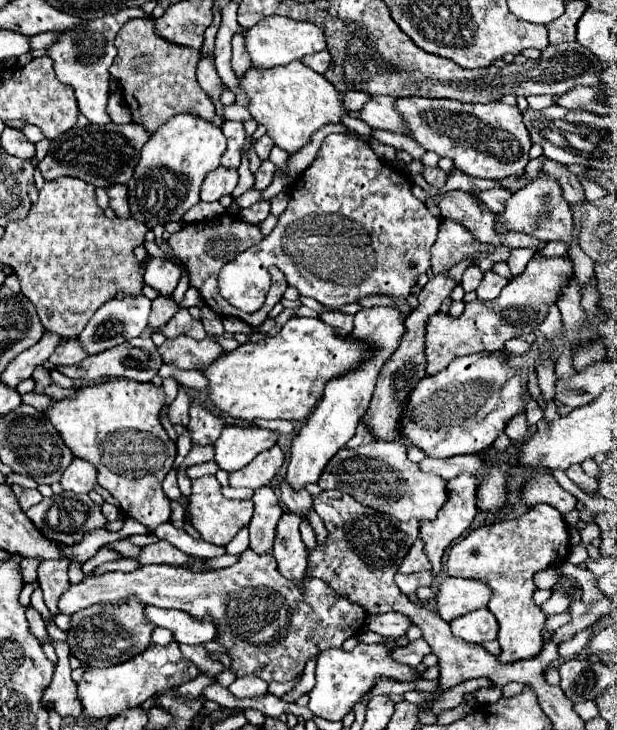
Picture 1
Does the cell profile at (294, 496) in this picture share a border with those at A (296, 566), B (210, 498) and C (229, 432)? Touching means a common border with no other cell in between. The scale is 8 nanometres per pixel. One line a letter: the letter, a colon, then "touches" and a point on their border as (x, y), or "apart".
A: touches (293, 513)
B: apart
C: apart

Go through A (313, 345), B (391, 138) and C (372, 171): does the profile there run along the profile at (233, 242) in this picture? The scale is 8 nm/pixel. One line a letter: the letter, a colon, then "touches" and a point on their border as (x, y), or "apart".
A: apart
B: apart
C: touches (219, 272)

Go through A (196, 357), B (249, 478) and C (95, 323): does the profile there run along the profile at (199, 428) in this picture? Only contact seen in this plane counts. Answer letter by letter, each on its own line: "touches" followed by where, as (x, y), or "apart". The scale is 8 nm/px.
A: apart
B: apart
C: apart

